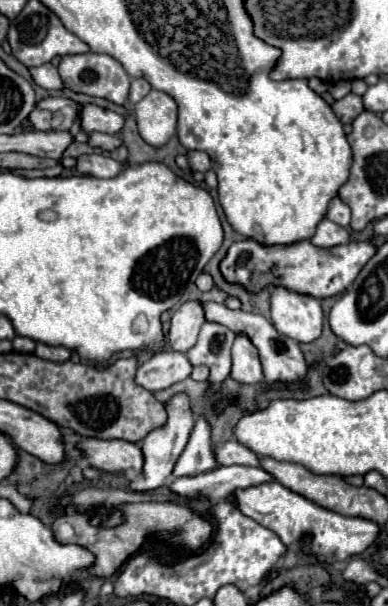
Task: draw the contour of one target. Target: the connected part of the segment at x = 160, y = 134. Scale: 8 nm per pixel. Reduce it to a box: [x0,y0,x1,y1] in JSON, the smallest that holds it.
[135,91,177,145]

